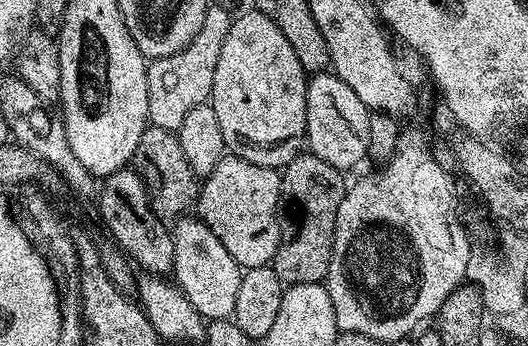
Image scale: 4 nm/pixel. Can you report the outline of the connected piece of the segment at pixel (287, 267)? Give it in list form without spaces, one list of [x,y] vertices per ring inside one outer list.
[[[308,152],[298,153],[296,158],[283,167],[280,209],[284,211],[284,214],[281,218],[281,239],[271,265],[275,276],[279,276],[279,280],[286,287],[295,284],[324,283],[328,279],[331,268],[331,252],[333,251],[333,233],[337,231],[335,216],[339,212],[339,204],[347,193],[347,182],[341,178],[344,178],[342,171],[327,164],[327,160],[319,160],[319,156]]]

